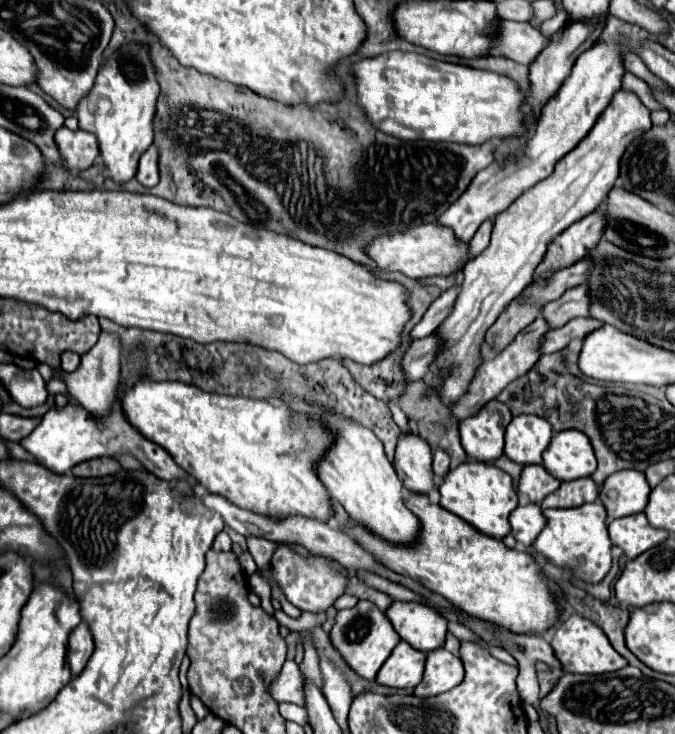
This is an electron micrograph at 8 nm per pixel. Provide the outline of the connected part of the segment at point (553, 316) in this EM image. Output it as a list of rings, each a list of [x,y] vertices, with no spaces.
[[[581,284],[579,288],[569,288],[559,300],[547,302],[543,316],[551,328],[561,328],[577,316],[591,316],[587,304],[591,304],[591,300],[587,300],[587,284]]]

